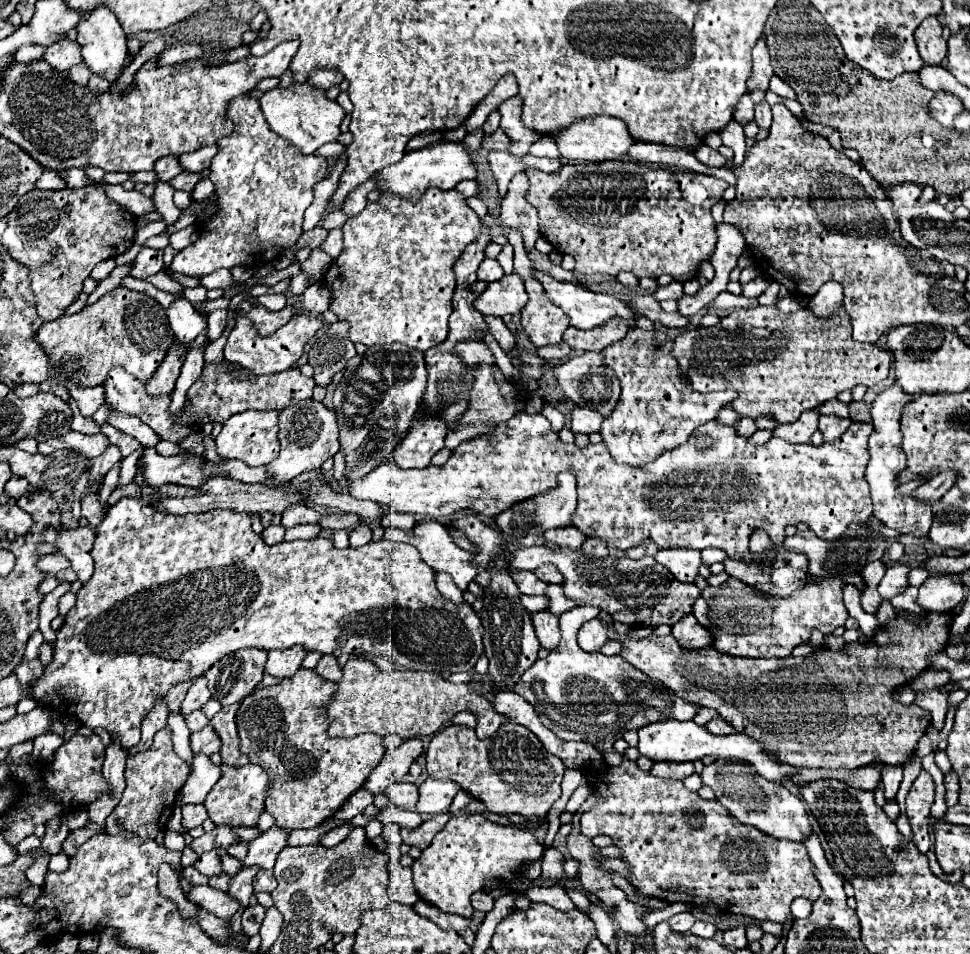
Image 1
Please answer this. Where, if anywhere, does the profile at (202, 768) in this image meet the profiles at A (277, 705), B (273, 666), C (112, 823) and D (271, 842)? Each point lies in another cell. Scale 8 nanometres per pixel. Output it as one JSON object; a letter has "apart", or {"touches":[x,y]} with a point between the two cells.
{"A":"apart","B":"apart","C":{"touches":[187,778]},"D":"apart"}

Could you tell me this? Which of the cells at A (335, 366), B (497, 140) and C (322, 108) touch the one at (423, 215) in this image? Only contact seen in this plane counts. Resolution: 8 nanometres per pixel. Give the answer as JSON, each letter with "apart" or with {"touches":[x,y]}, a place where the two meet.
{"A":{"touches":[348,329]},"B":"apart","C":"apart"}

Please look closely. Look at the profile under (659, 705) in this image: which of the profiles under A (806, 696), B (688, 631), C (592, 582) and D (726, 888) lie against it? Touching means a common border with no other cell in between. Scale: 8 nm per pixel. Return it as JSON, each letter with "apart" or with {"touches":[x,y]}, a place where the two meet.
{"A":{"touches":[658,681]},"B":"apart","C":{"touches":[589,605]},"D":{"touches":[563,738]}}

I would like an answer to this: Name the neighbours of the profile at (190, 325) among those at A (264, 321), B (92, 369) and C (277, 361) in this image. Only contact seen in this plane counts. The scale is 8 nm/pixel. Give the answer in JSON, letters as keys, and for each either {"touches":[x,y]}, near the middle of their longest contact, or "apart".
{"A":"apart","B":{"touches":[171,326]},"C":"apart"}

